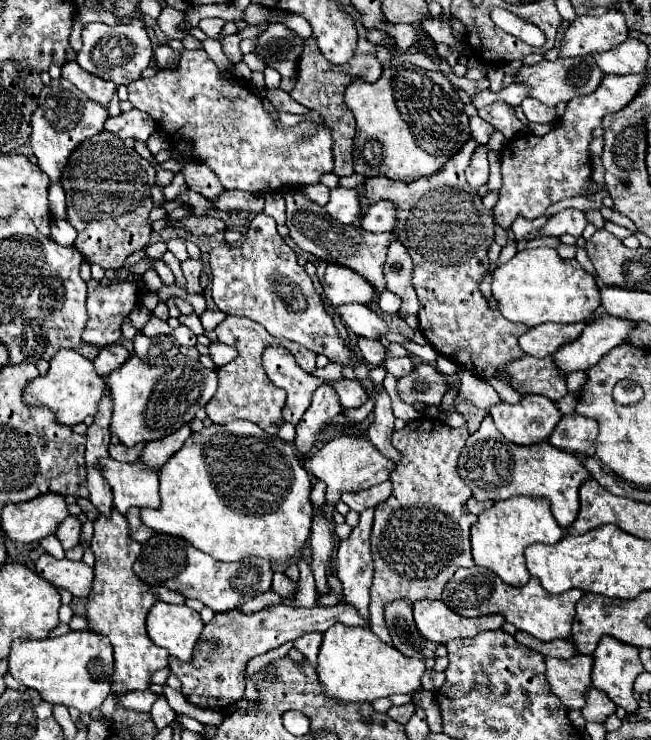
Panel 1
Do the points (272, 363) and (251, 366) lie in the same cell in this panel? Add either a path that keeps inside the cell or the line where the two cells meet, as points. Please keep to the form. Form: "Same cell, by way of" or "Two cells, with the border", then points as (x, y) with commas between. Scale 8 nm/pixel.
Two cells, with the border (284, 389), (273, 385), (267, 377), (262, 364), (263, 351), (270, 346), (286, 347), (299, 362), (300, 366)

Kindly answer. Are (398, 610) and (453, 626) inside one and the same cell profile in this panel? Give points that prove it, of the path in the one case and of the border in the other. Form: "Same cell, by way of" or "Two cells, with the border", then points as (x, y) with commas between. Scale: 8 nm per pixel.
Two cells, with the border (413, 604), (412, 610), (414, 615), (414, 622), (417, 631), (420, 633), (420, 636), (423, 636), (425, 639), (428, 639), (429, 641), (438, 644)

